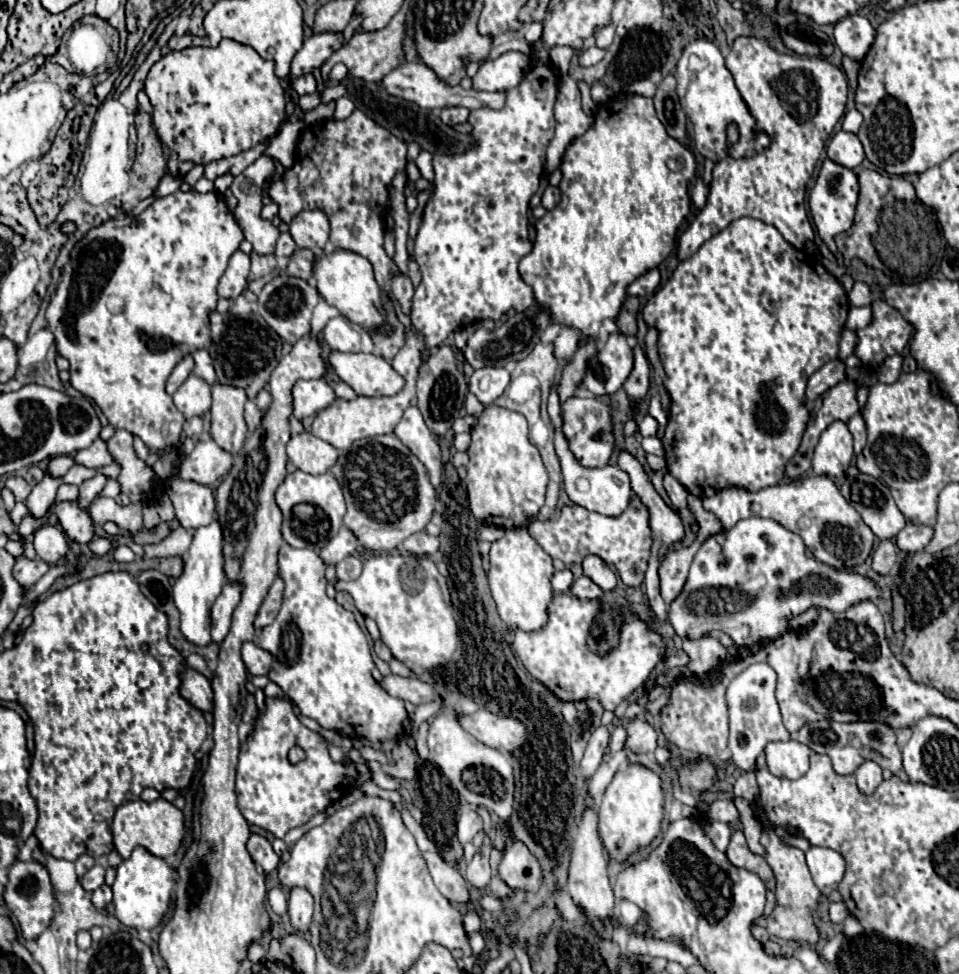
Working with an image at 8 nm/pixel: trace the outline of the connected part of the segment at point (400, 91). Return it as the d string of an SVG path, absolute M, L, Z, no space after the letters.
M412 60L412 62L402 64L400 68L392 70L388 76L384 76L380 82L382 82L382 90L386 94L416 102L420 108L432 110L437 117L440 116L444 106L464 106L468 110L476 110L482 106L490 106L490 108L502 108L504 106L504 92L478 92L474 88L464 90L460 84L450 86L444 80L440 80L432 68L424 66L421 60Z

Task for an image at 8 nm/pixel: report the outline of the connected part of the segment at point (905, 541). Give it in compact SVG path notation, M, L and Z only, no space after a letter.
M906 524L896 536L896 546L902 552L920 552L928 546L932 536L934 536L934 528L930 528L930 526Z

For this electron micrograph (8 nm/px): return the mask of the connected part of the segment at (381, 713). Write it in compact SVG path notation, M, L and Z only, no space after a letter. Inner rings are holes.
M284 544L280 548L278 564L280 564L278 576L286 584L284 602L276 620L270 626L262 628L256 640L260 648L268 650L274 656L268 678L276 682L284 690L284 694L298 704L304 716L316 720L322 728L336 730L350 738L364 736L372 742L394 738L400 732L404 718L408 716L404 708L404 700L388 696L388 692L384 692L372 678L372 668L374 668L372 654L370 654L364 632L354 620L354 614L344 610L336 600L326 596L326 584L328 584L324 578L326 564L320 560L316 552L298 550L298 548L292 548L290 544Z

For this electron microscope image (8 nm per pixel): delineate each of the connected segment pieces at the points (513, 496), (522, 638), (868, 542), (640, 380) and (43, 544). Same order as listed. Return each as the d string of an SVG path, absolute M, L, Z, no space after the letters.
M490 404L470 430L468 474L464 480L470 510L478 524L518 528L534 520L544 504L548 474L538 448L528 440L528 422L520 412Z
M554 594L552 602L546 610L548 622L540 630L532 630L532 632L516 630L516 638L512 642L514 654L516 654L516 658L520 658L520 662L530 672L530 676L534 680L538 680L540 684L544 684L560 700L576 702L576 700L596 698L596 700L600 700L604 710L614 710L622 700L628 698L628 694L632 694L636 688L640 688L648 680L650 672L660 662L660 648L662 648L662 636L656 630L652 630L652 626L646 620L642 620L638 614L626 612L624 606L618 606L618 608L622 610L620 642L614 650L610 650L610 654L598 656L596 652L592 652L588 648L588 642L586 642L586 638L592 632L592 624L600 612L600 602L598 600L580 600L576 596L570 596L570 594Z
M806 476L786 484L762 488L758 492L748 492L742 488L726 488L714 494L712 498L704 498L702 504L706 510L716 514L724 530L732 528L736 522L750 516L776 520L784 528L796 532L816 560L840 570L850 570L854 566L864 564L872 552L874 544L872 530L864 524L862 516L844 500L834 480L828 476Z
M634 346L634 368L624 382L624 390L626 390L628 398L632 400L634 408L646 396L648 386L650 386L650 368L648 368L646 354L642 352L640 346Z
M46 524L34 532L34 548L44 562L56 564L60 558L66 556L68 542L60 528Z

